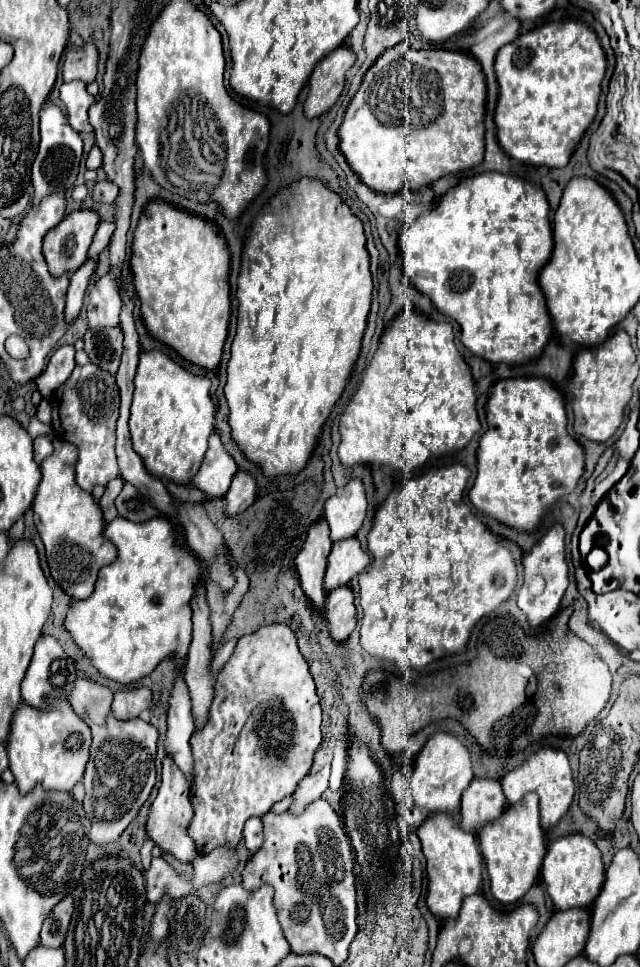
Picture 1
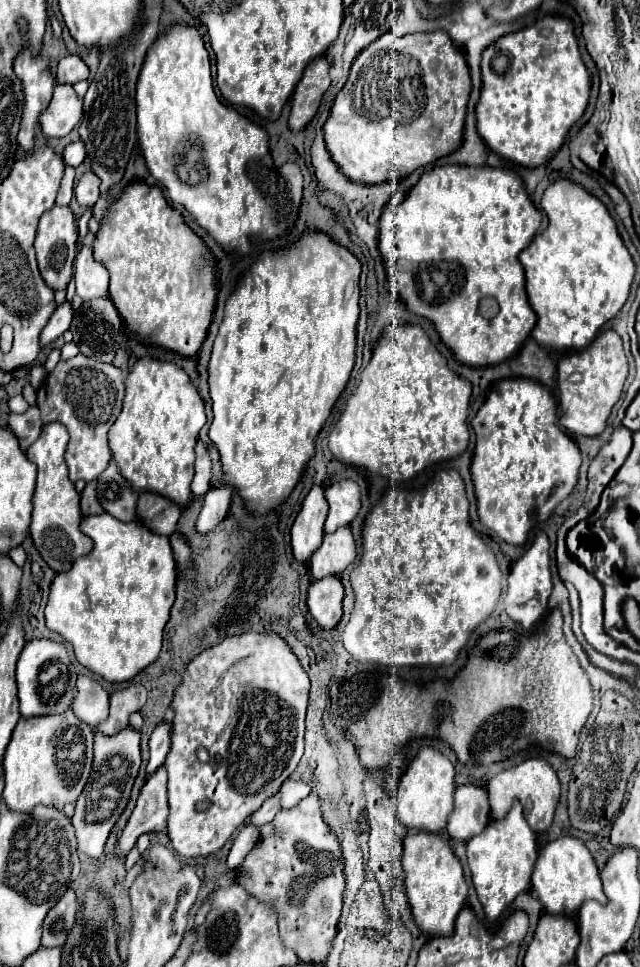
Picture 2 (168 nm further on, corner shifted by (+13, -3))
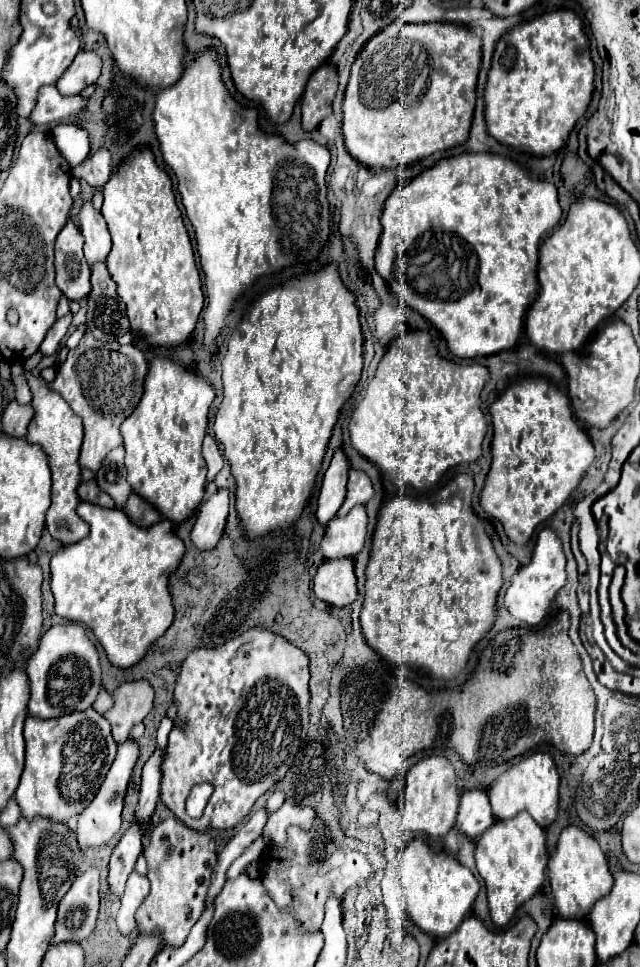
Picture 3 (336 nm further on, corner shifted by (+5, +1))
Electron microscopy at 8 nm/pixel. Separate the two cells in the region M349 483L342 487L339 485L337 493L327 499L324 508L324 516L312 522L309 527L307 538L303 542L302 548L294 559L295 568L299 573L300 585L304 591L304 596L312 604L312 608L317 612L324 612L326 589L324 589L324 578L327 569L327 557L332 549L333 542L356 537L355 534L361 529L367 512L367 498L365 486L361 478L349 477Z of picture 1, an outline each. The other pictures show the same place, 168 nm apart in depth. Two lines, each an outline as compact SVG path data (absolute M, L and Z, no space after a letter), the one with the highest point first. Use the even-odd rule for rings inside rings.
M354 477L347 481L345 487L339 485L337 493L324 506L324 520L328 521L332 542L356 537L366 517L368 501L364 483Z
M324 516L312 522L307 538L294 559L295 568L299 573L300 585L304 596L317 612L324 612L326 589L324 578L327 569L327 557L332 549L328 521Z

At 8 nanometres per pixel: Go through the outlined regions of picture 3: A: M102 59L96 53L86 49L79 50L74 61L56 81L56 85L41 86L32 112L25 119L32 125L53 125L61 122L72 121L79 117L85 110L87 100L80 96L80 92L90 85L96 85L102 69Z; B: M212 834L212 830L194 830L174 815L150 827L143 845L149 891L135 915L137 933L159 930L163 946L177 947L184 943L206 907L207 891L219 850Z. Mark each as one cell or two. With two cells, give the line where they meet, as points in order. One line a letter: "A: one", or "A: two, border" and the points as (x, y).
A: two, border (56, 85), (55, 87), (63, 94), (78, 95)
B: one

